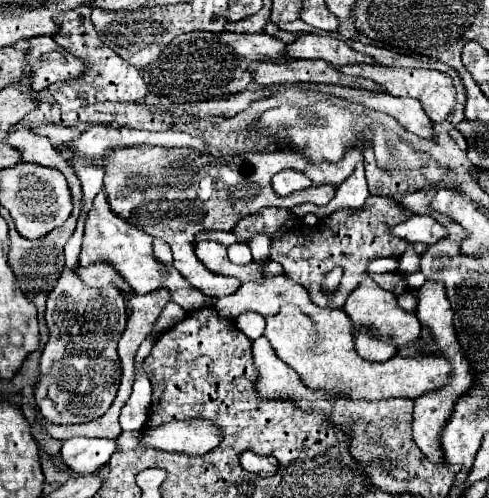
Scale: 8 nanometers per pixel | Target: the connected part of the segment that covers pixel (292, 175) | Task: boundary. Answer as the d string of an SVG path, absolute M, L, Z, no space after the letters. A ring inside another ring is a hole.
M286 169L286 171L280 171L274 175L272 179L272 187L278 195L290 195L294 191L302 191L302 189L308 189L312 185L312 181L296 171L296 169Z

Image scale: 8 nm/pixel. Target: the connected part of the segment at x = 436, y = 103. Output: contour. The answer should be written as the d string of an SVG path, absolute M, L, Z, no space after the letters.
M342 65L338 71L354 77L366 77L378 83L378 87L390 95L396 97L414 97L422 103L422 109L430 117L432 123L444 121L456 103L454 99L454 85L452 79L440 71L430 71L430 69L402 69L402 67L384 67L384 65Z

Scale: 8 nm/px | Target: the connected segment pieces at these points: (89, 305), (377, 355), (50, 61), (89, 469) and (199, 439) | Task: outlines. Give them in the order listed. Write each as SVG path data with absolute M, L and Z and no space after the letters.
M74 269L62 271L46 301L50 339L40 359L40 381L34 389L36 405L46 423L86 423L102 417L120 385L120 359L116 345L126 327L122 293L108 285L90 289Z
M360 331L354 339L356 351L366 361L388 361L396 355L396 347L388 341L372 337L368 331Z
M32 37L26 51L28 77L34 91L42 91L52 83L76 79L84 73L84 61L58 47L50 37Z
M74 437L62 443L62 459L64 463L82 475L94 473L104 467L112 453L116 451L116 441L110 439L88 439L88 437Z
M206 419L172 421L144 435L144 445L170 453L204 455L222 441L222 429Z

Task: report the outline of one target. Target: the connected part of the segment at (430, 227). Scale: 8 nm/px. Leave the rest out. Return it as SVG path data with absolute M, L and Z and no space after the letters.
M412 215L404 223L392 227L392 233L410 243L434 245L442 237L446 237L446 229L430 215Z

